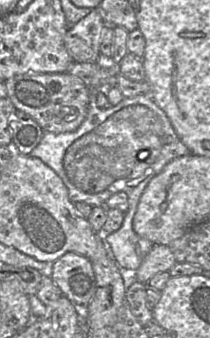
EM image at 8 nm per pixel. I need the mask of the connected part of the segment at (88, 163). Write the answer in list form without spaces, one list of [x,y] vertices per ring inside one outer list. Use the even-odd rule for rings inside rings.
[[[95,91],[91,92],[87,116],[75,131],[64,133],[45,131],[40,143],[28,155],[39,158],[61,178],[73,204],[84,202],[93,207],[104,206],[105,202],[115,193],[125,192],[127,194],[129,207],[120,229],[111,234],[99,231],[99,235],[105,239],[109,248],[109,256],[114,258],[119,267],[137,270],[154,245],[151,241],[140,237],[133,229],[133,219],[141,195],[151,179],[159,174],[169,162],[191,154],[191,152],[178,137],[166,112],[149,92],[134,97],[124,97],[115,106],[100,108],[96,103]]]

